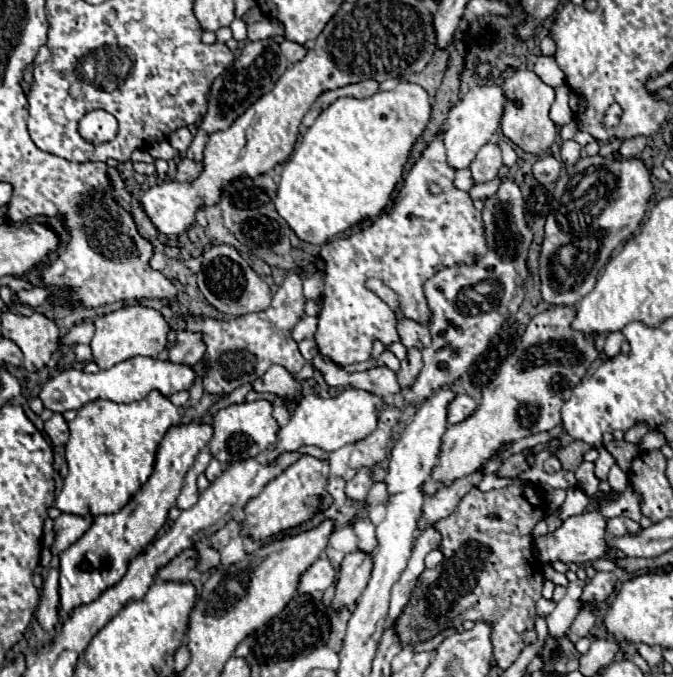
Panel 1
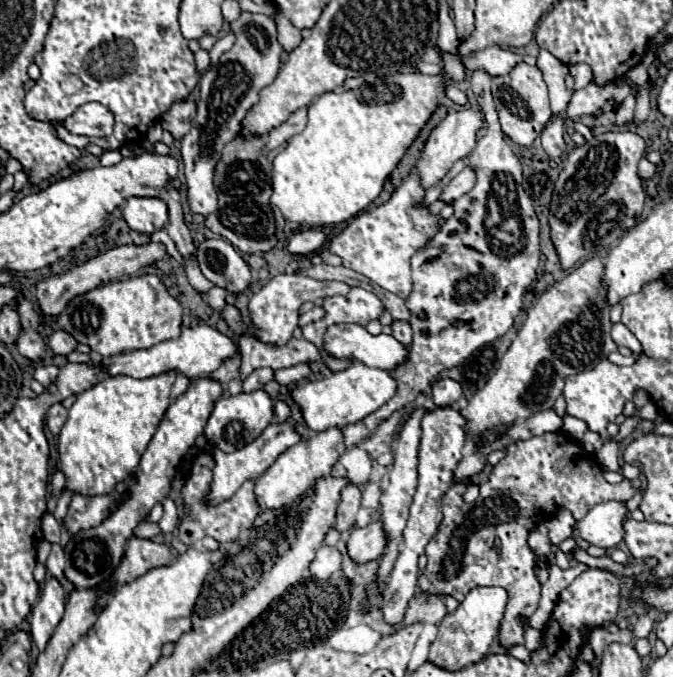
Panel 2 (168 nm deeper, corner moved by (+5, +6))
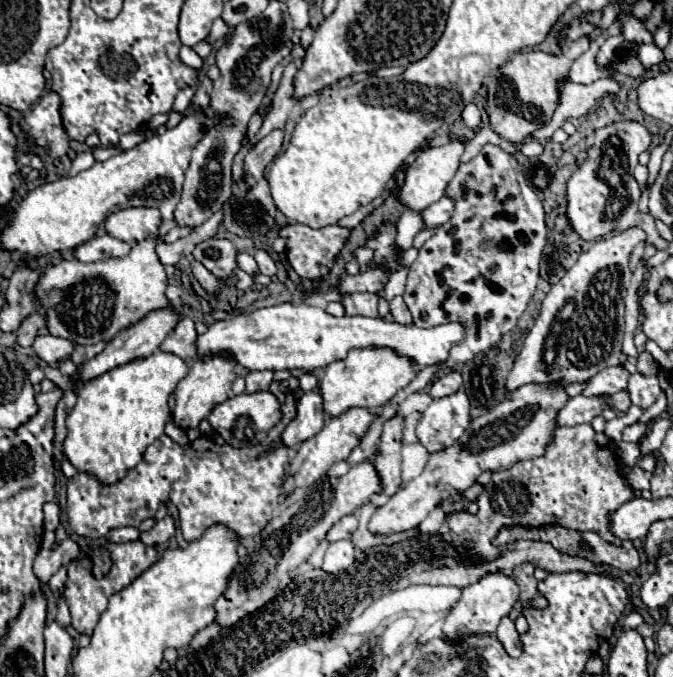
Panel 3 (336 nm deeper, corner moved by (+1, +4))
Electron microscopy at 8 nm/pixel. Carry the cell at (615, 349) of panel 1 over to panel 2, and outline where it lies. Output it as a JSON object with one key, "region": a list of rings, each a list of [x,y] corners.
{"region":[[[615,323],[615,325],[613,325],[611,337],[613,337],[613,341],[615,341],[617,345],[621,345],[621,347],[629,347],[635,355],[641,353],[641,343],[637,341],[637,337],[635,337],[623,323]]]}

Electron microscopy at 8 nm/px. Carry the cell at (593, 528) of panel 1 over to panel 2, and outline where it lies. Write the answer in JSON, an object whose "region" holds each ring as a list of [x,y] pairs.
{"region":[[[605,501],[595,505],[585,519],[573,525],[575,539],[587,539],[597,547],[613,549],[623,541],[623,521],[627,517],[627,507],[623,501]]]}

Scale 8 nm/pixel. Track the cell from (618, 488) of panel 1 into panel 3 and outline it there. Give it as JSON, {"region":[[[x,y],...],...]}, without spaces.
{"region":[[[635,423],[631,427],[625,427],[623,429],[623,441],[639,441],[641,435],[645,431],[645,425],[643,423]]]}

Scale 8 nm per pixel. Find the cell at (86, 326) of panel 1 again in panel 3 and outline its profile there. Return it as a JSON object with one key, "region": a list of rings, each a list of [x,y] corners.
{"region":[[[45,333],[35,339],[33,349],[43,361],[47,361],[49,365],[57,365],[59,361],[67,359],[73,353],[75,343],[71,343],[69,339],[61,339],[61,337],[53,337],[53,335]]]}

